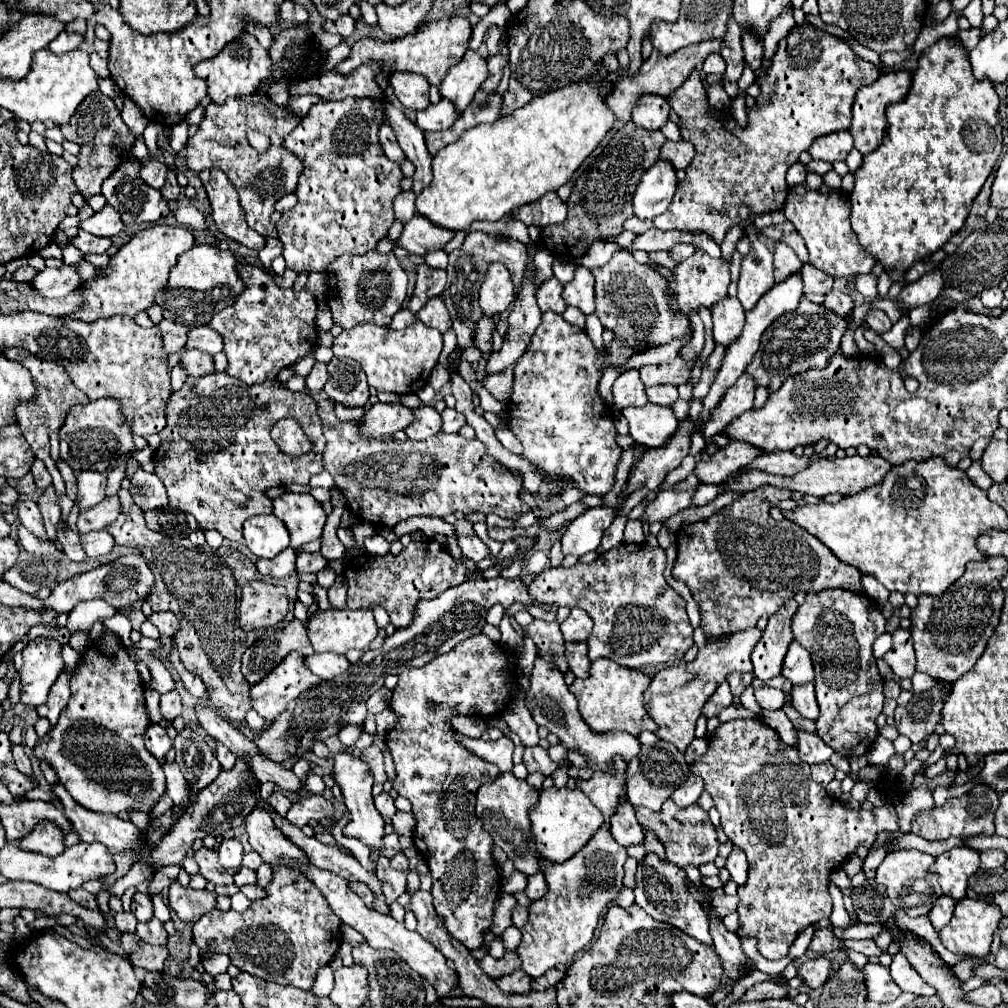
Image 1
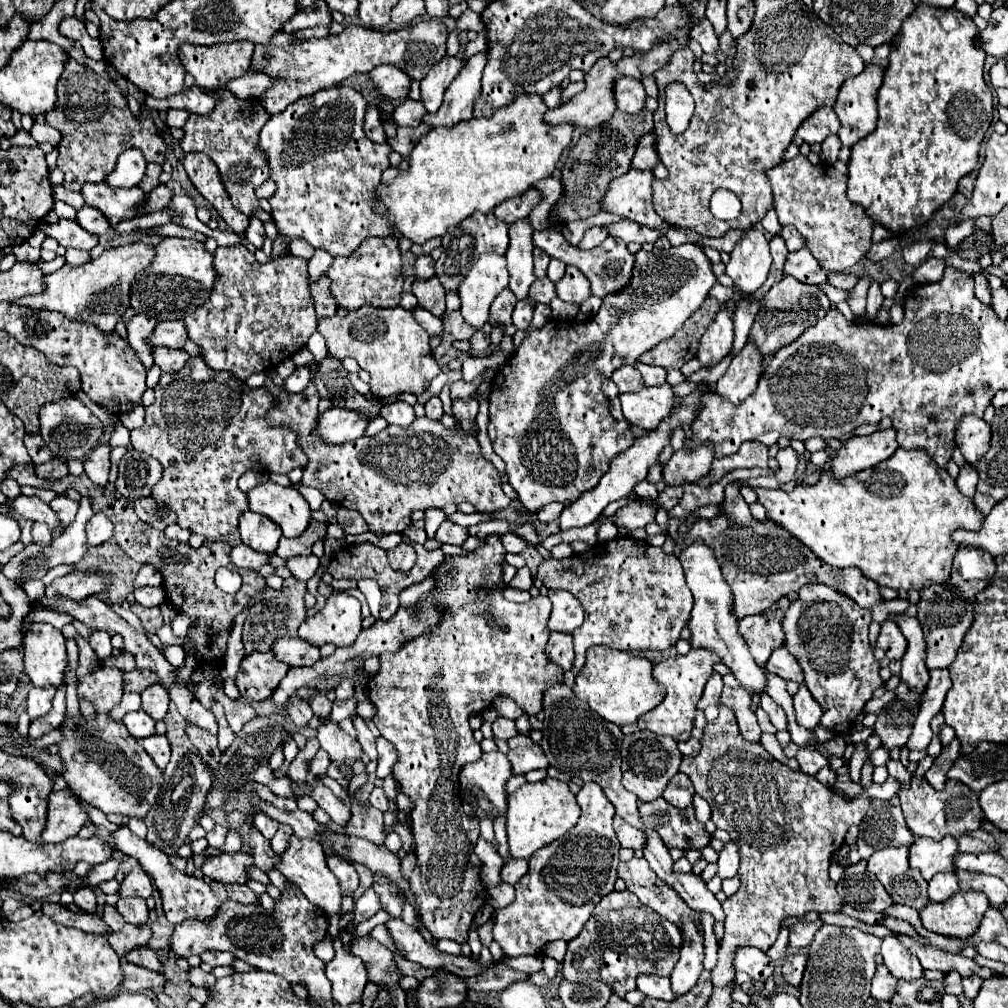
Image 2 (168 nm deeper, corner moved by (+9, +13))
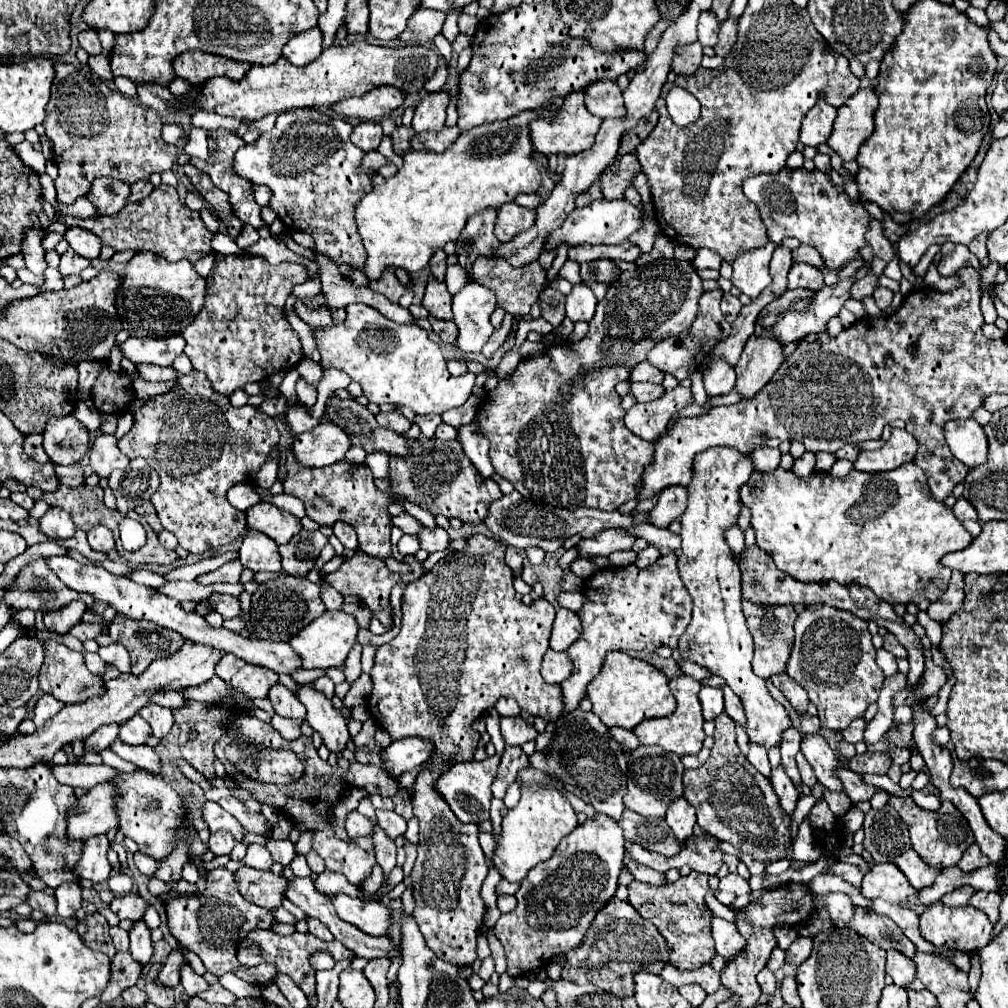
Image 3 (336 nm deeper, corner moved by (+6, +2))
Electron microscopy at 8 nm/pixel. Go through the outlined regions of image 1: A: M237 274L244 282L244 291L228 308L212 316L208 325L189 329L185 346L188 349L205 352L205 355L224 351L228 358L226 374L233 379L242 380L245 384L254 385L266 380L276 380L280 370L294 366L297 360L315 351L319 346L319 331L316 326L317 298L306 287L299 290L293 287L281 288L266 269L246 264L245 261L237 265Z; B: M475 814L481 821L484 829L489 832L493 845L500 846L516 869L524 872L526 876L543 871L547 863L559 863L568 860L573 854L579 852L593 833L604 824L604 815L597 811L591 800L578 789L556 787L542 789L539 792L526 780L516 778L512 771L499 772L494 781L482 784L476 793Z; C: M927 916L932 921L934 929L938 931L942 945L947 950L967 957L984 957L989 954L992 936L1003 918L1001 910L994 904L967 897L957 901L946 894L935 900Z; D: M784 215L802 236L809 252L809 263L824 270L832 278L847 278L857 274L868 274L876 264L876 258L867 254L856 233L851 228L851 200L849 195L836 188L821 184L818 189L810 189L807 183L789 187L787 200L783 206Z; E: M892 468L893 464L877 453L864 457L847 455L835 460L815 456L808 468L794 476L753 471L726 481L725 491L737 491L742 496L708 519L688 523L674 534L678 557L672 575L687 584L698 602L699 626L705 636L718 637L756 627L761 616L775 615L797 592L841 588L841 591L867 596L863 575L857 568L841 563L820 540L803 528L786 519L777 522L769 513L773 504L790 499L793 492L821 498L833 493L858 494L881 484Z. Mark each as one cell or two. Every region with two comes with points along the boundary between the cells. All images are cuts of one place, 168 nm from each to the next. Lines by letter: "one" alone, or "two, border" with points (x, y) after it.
A: two, border (207, 326), (220, 337), (223, 350)
B: two, border (539, 792), (536, 802), (527, 813), (535, 853), (545, 864)
C: two, border (957, 901), (951, 918), (939, 931)
D: one
E: two, border (792, 492), (789, 489), (765, 484), (742, 493)

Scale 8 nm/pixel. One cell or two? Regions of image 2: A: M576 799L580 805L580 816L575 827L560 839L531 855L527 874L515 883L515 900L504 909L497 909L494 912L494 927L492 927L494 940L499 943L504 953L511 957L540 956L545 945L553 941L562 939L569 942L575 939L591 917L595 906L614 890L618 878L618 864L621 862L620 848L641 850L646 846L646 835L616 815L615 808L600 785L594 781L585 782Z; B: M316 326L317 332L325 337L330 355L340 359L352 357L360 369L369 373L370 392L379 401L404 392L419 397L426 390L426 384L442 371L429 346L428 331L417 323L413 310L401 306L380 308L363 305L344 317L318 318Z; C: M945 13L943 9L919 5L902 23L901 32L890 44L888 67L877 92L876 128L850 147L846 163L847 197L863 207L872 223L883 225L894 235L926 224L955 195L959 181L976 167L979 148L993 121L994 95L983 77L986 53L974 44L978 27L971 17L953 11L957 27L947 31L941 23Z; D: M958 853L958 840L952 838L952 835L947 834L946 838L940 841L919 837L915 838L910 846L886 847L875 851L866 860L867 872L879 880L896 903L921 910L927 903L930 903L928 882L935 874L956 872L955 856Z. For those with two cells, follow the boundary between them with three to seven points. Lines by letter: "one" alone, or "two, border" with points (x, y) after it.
A: two, border (615, 813), (612, 819), (612, 827), (621, 847)
B: one
C: one
D: two, border (910, 846), (908, 864), (912, 868), (917, 869), (927, 882)

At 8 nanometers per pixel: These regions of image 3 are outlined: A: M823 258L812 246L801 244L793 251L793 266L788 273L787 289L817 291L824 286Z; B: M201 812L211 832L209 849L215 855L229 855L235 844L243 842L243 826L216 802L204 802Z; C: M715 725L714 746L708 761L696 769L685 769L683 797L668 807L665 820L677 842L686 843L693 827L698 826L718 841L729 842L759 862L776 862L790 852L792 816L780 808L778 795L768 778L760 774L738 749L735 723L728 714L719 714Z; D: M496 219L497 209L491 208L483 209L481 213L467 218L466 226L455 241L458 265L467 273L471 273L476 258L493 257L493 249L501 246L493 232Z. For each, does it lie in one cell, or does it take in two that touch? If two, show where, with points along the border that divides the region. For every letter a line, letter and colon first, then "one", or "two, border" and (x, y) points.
A: two, border (793, 263), (810, 263), (822, 270)
B: two, border (211, 833), (225, 830), (236, 843)
C: two, border (682, 797), (695, 809), (697, 822)
D: one

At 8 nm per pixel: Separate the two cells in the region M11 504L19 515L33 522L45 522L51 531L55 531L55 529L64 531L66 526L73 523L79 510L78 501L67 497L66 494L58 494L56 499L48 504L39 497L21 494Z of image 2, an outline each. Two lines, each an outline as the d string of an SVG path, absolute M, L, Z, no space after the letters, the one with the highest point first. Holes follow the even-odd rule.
M21 494L21 496L13 500L11 504L19 515L33 522L45 522L51 531L55 531L55 529L64 531L64 529L66 529L66 526L60 522L60 519L56 518L55 511L52 511L51 507L39 497L30 497Z
M58 494L56 499L53 499L48 505L51 507L52 511L55 511L56 518L60 519L60 522L63 523L64 526L73 523L79 510L78 501L67 497L66 494Z

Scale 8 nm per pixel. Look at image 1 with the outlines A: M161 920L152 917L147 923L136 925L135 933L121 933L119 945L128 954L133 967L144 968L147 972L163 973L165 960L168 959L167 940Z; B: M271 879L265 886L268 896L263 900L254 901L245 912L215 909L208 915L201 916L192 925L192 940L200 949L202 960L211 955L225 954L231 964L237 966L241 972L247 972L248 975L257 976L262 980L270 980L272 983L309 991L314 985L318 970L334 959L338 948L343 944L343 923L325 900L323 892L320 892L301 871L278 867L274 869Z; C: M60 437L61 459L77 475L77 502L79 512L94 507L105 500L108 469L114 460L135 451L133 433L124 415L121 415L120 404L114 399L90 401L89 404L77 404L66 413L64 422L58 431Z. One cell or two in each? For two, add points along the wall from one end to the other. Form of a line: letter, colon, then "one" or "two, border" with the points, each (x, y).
A: two, border (135, 932), (135, 935), (142, 942), (152, 946), (166, 946)
B: one
C: two, border (105, 473), (83, 469), (76, 474)

